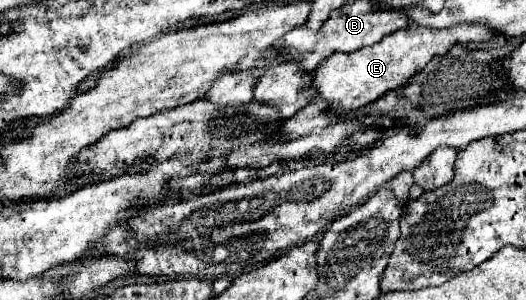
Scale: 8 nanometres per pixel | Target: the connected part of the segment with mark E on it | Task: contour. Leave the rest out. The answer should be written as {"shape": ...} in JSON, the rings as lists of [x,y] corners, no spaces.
{"shape":[[[409,25],[407,29],[401,29],[397,33],[387,35],[379,43],[371,47],[357,49],[353,53],[333,53],[331,57],[323,59],[321,65],[313,73],[311,87],[319,93],[321,99],[329,103],[329,113],[345,115],[349,111],[355,111],[375,99],[379,99],[383,93],[397,89],[409,81],[409,77],[423,69],[431,57],[445,55],[451,45],[455,43],[483,43],[493,37],[491,29],[475,27],[475,25],[451,25],[449,29],[429,29],[419,25]]]}

